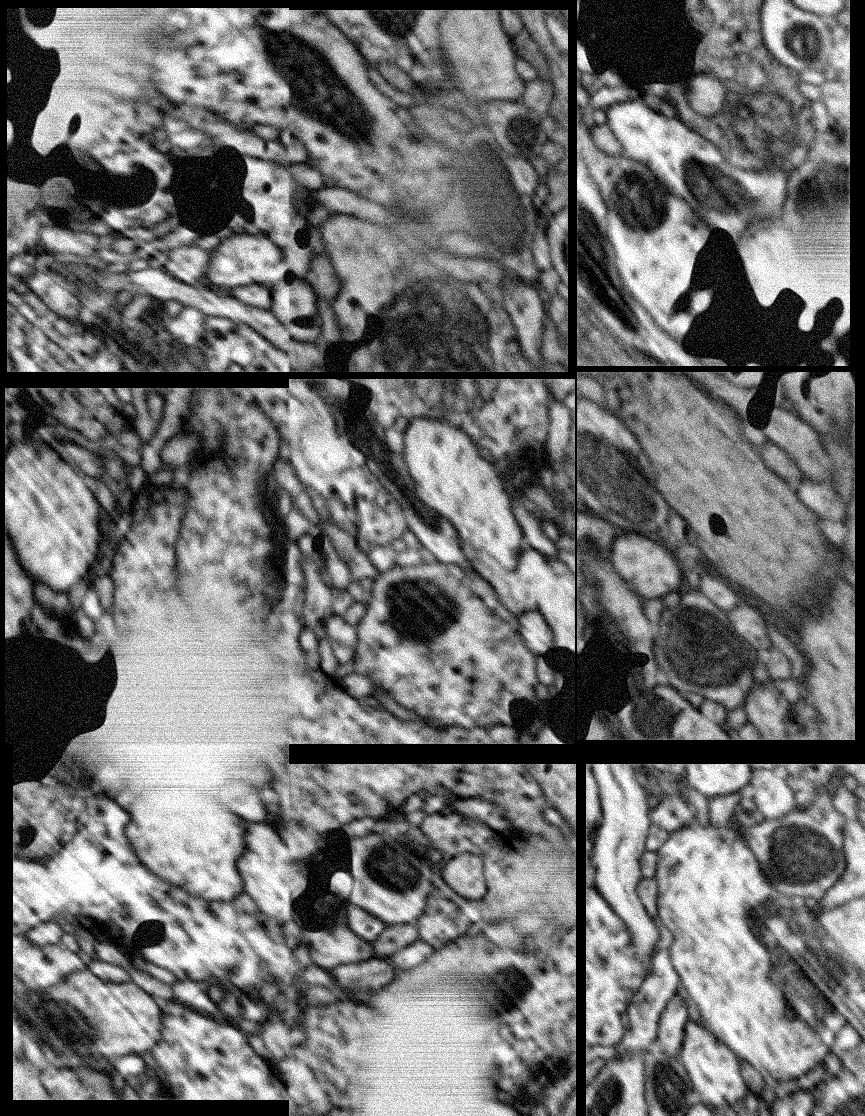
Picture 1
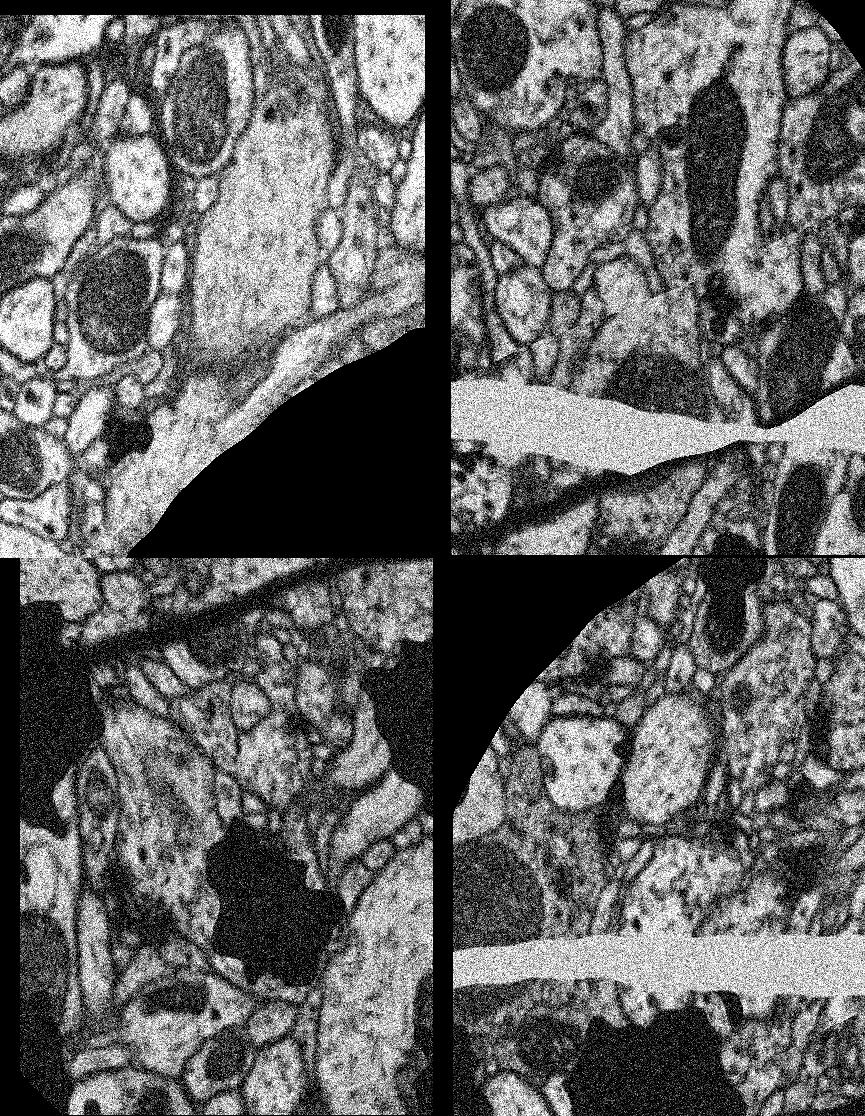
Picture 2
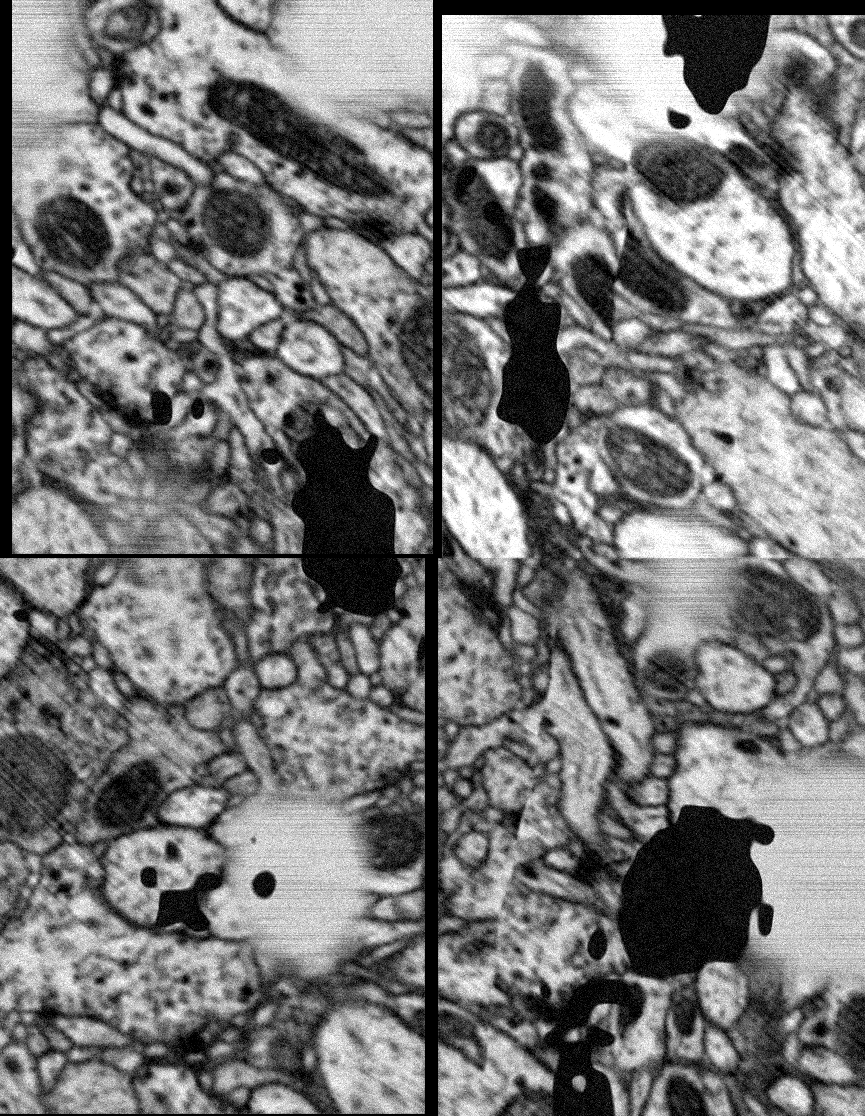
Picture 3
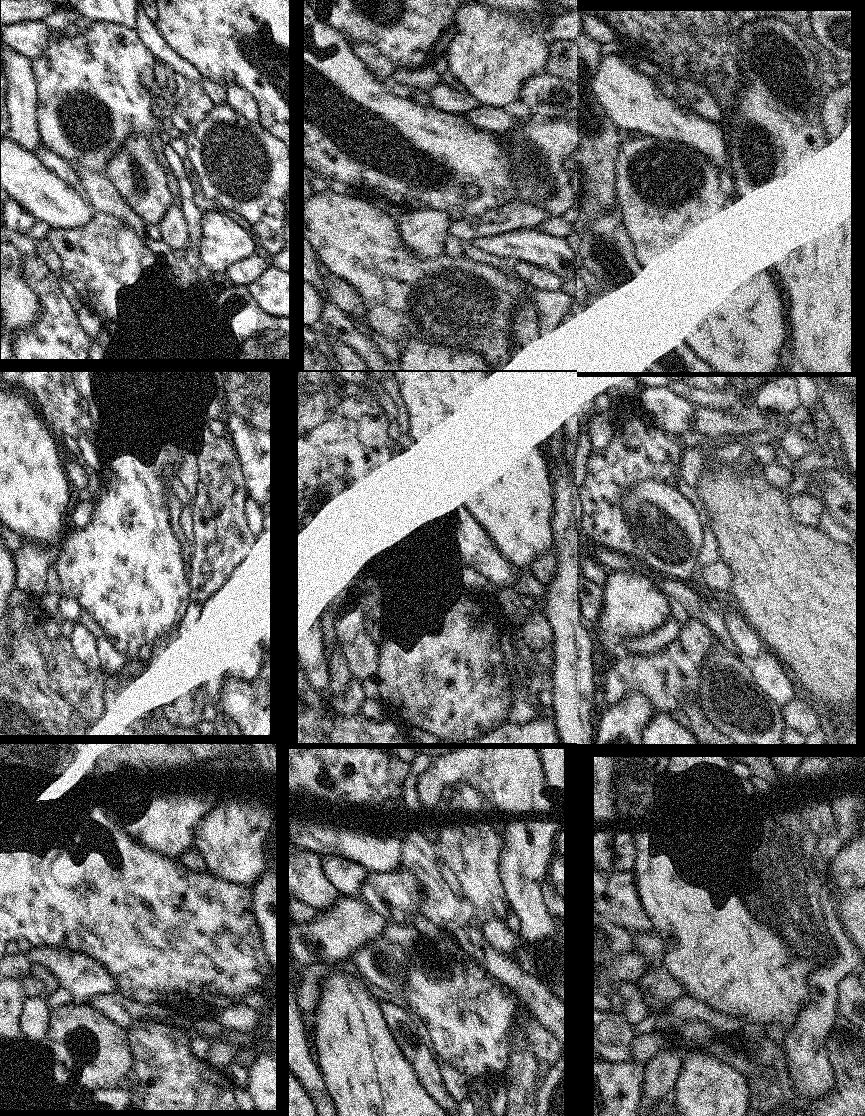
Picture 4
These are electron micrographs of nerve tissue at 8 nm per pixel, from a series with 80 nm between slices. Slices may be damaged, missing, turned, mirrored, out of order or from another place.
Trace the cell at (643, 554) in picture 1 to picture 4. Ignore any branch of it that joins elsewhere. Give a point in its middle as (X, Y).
(634, 603)

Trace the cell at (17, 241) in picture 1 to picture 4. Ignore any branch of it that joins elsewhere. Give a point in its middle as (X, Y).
(22, 95)

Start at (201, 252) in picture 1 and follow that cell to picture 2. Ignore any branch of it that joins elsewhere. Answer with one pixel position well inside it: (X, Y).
(487, 187)

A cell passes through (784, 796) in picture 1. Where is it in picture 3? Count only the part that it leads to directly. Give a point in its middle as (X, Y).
(813, 729)

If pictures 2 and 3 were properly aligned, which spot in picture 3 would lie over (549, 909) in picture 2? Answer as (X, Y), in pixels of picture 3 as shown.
(61, 741)

